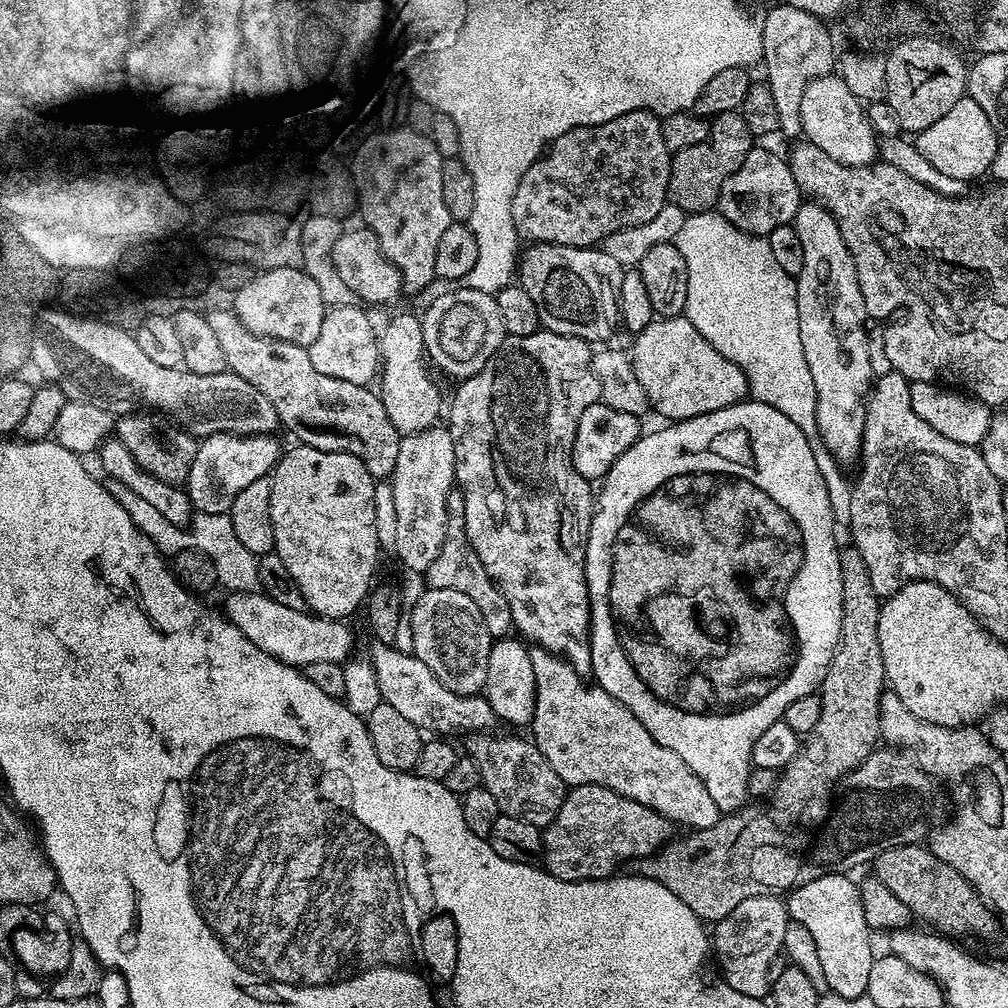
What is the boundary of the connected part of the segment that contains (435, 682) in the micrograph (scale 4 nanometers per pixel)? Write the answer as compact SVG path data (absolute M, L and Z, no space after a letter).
M377 643L370 653L370 659L380 690L381 701L394 710L398 710L414 726L428 734L448 734L444 732L468 732L467 734L484 734L497 727L498 721L490 702L483 695L458 696L437 678L434 670L426 666L411 651L399 652L399 647Z

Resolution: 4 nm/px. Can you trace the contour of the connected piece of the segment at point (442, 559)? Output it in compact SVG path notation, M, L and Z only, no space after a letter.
M453 490L446 498L446 510L452 508L452 517L448 519L448 534L444 538L444 545L434 558L434 562L428 567L426 584L433 588L435 584L444 584L442 590L458 590L462 594L472 592L474 606L478 606L478 614L482 614L482 622L486 622L486 630L493 638L504 638L513 631L512 615L510 614L510 602L502 594L502 590L490 578L486 566L482 566L482 558L474 550L474 546L468 541L468 535L464 533L464 495L458 490Z

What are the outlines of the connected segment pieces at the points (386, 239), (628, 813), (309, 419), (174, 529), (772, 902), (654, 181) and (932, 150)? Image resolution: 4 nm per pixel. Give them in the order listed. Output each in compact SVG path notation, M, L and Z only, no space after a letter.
M401 126L395 130L380 130L377 136L372 136L360 149L356 152L356 172L354 168L354 187L358 193L358 212L360 208L360 216L363 227L368 228L378 238L382 246L382 252L386 254L388 261L395 266L400 272L400 282L403 291L408 294L420 292L428 283L434 279L436 271L434 270L434 258L438 251L438 242L442 239L442 234L446 234L446 230L454 223L450 210L446 210L446 202L442 198L442 166L445 157L441 156L439 150L434 146L434 142L423 132L413 132L407 126Z
M578 784L569 787L564 794L564 801L558 810L558 814L543 829L544 854L543 867L554 878L566 882L578 882L579 880L607 880L609 876L615 876L627 860L643 861L649 856L656 855L674 836L674 825L666 819L658 810L650 810L642 802L634 802L634 798L626 798L606 786L597 784Z
M216 308L213 312L209 311L207 317L218 342L222 345L222 354L228 363L227 371L256 386L274 406L279 423L285 424L297 436L300 444L309 444L311 448L327 452L354 454L354 458L361 460L366 470L370 470L372 477L391 477L394 466L398 466L398 446L402 435L393 422L390 422L386 407L371 387L354 382L342 382L342 378L330 378L330 374L320 373L314 362L310 362L310 354L305 345L254 334L242 326L235 311L228 309L227 312L224 308Z
M111 480L107 483L108 492L122 503L122 506L130 514L131 520L148 538L155 542L156 548L168 558L175 558L182 550L190 548L202 550L214 562L218 573L219 585L226 588L229 593L252 592L259 587L260 565L259 557L247 549L234 529L231 513L206 514L197 513L189 527L179 525L159 513L149 501L134 493L130 487Z
M779 895L774 896L751 896L746 898L726 918L715 921L713 931L710 936L710 948L714 953L714 960L720 963L718 967L719 975L726 981L738 994L746 994L746 998L765 999L769 995L771 981L768 976L770 962L774 957L782 952L788 939L788 926L790 919L788 916L785 901Z
M631 112L630 114L622 114L610 122L575 128L562 134L553 144L548 145L546 151L530 166L530 170L526 170L526 174L522 174L522 182L518 182L518 190L514 190L512 213L514 214L516 233L520 235L521 241L590 248L603 245L604 239L610 234L626 230L630 226L642 226L646 222L650 222L650 218L654 218L654 214L658 214L658 210L662 210L662 206L669 203L668 183L670 182L673 153L668 151L666 142L662 142L660 121L661 117L655 116L653 112Z
M966 94L958 102L954 102L952 109L943 118L938 118L938 122L933 122L926 126L926 130L915 133L914 143L941 174L971 182L991 169L998 133L990 118L986 118L986 110L982 110L982 106L978 106L978 102L974 102Z

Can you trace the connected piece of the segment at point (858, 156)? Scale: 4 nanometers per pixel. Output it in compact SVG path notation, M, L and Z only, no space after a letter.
M839 74L814 78L806 86L806 94L802 94L802 132L807 143L818 146L818 150L834 158L834 162L842 162L846 166L866 166L877 159L878 137L870 126L865 105L850 91L850 86L846 86Z

